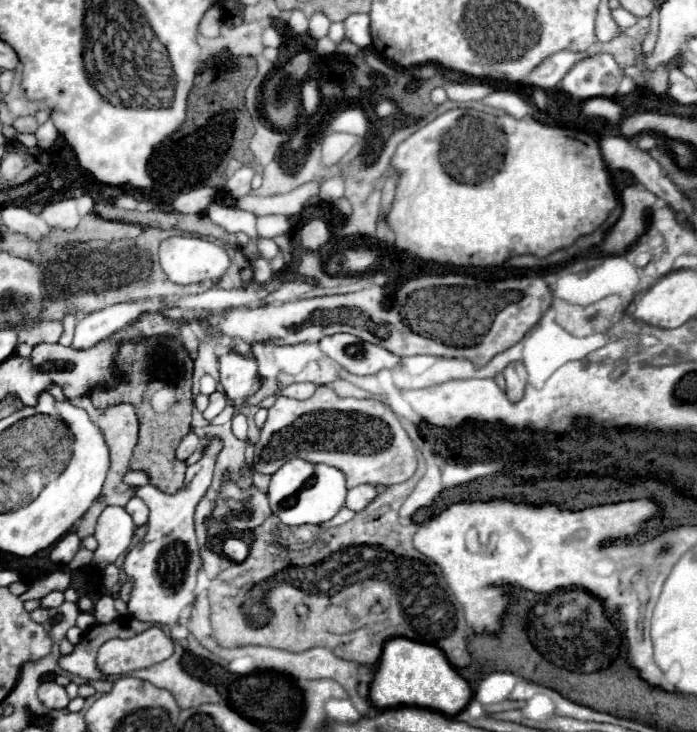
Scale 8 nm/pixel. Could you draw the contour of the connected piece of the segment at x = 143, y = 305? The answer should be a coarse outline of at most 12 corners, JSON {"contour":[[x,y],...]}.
{"contour":[[159,298],[115,304],[87,314],[75,328],[73,348],[111,338]]}

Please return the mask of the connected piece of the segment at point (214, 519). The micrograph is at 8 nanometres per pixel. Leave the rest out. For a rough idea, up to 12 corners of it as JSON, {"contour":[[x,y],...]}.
{"contour":[[227,476],[205,520],[233,562],[249,556],[249,532],[271,516],[267,494]]}

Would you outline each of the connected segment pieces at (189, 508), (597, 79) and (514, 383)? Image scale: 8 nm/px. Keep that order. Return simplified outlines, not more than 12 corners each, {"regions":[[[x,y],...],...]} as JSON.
{"regions":[[[219,438],[169,496],[133,486],[155,526],[123,562],[129,614],[175,626],[201,568],[193,514]],[[593,54],[559,82],[579,100],[615,96],[623,78],[611,54]],[[519,362],[507,366],[503,376],[509,400],[519,402],[527,384],[527,370]]]}

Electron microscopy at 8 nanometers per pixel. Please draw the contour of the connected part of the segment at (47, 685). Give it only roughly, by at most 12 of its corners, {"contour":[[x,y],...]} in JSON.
{"contour":[[41,682],[37,696],[51,710],[67,708],[69,696],[55,682]]}

